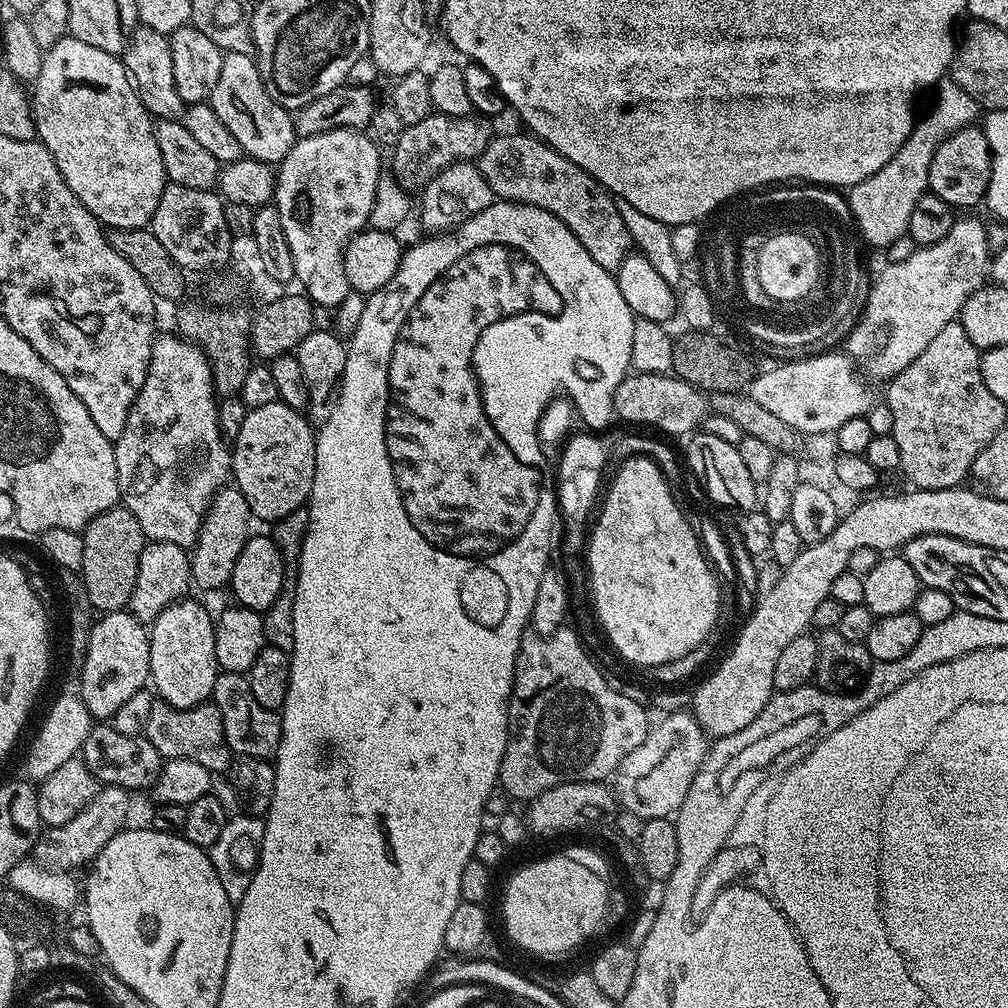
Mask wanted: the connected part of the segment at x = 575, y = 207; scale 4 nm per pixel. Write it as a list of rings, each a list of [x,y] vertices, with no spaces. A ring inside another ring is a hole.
[[[531,134],[523,135],[493,135],[484,153],[478,157],[480,173],[490,182],[493,197],[510,200],[513,204],[538,206],[554,214],[576,235],[578,242],[586,246],[586,254],[590,254],[602,270],[616,273],[634,245],[612,193],[586,174],[586,170],[574,166],[570,158],[562,158],[562,154]]]

